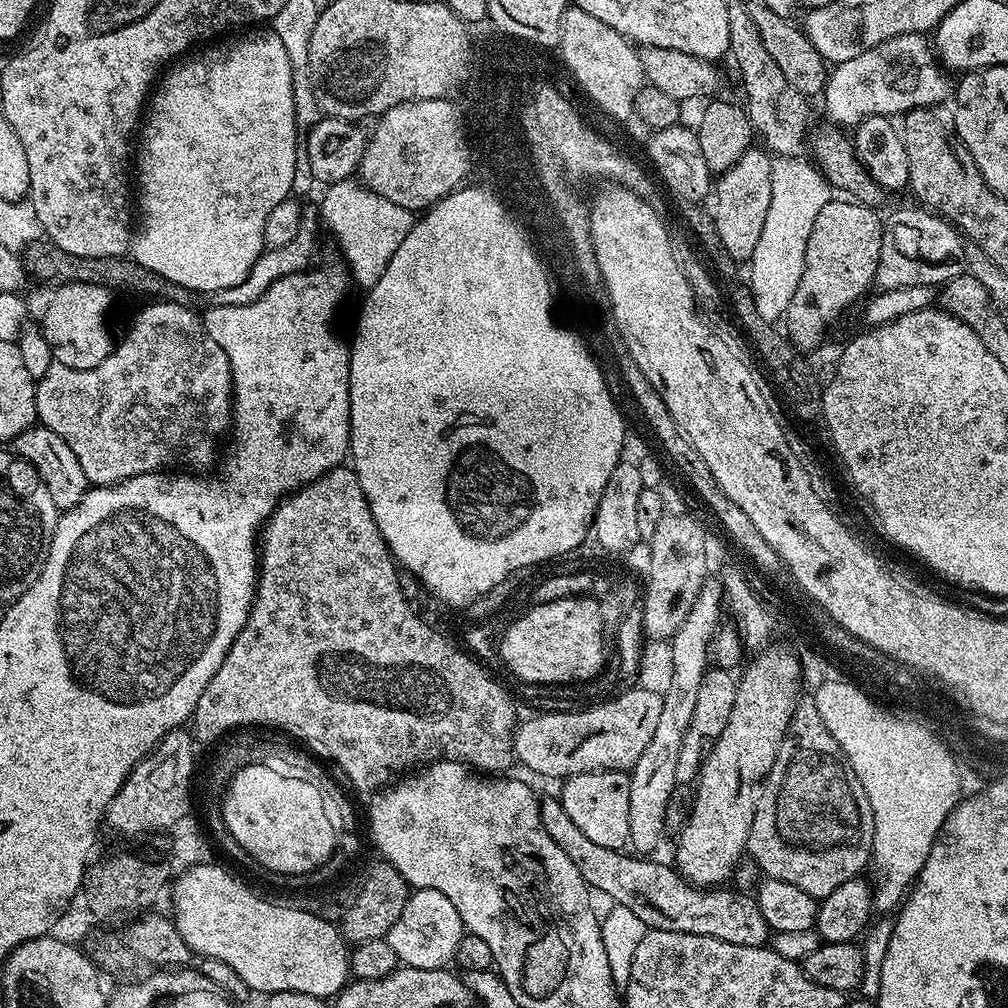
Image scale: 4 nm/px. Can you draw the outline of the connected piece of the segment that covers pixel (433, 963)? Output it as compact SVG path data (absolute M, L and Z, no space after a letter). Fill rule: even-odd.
M418 888L409 895L402 914L390 926L386 939L401 965L434 970L448 968L453 963L458 942L465 935L466 929L462 918L458 918L458 910L454 910L454 902L450 902L446 894L438 894L438 890Z

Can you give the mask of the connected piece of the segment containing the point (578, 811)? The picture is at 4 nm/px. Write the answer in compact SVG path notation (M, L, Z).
M627 771L583 772L563 781L564 789L558 792L558 798L562 806L566 806L570 822L574 822L574 826L578 826L578 830L582 830L582 834L586 834L590 842L620 850L629 843L631 781L631 775Z

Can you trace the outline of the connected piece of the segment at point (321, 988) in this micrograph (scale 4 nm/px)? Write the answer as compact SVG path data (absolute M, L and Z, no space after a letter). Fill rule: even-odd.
M216 862L192 865L171 881L172 892L171 919L176 921L178 934L191 948L197 957L226 962L242 982L253 993L264 992L301 992L314 994L321 998L335 997L336 993L349 983L348 970L349 945L346 943L341 929L333 921L322 916L315 916L300 909L286 909L274 906L256 896L251 887L248 888L240 880L235 880Z

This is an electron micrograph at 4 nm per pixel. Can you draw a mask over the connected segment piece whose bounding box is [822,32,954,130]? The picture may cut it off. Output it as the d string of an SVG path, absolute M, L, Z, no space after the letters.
M919 32L898 34L870 46L870 50L862 50L858 58L850 58L850 62L842 62L829 71L822 101L824 116L832 123L830 125L852 130L866 116L896 118L913 108L920 108L920 100L916 100L916 96L908 96L908 84L900 84L900 80L892 76L892 72L896 72L896 64L900 64L900 60L892 60L892 52L912 52L912 60L916 60L916 56L920 56L920 48L924 48L924 88L920 88L920 76L916 76L916 68L912 68L912 92L940 92L940 96L944 96L954 80L939 63L932 68L938 60L936 56L928 60L928 55L934 52L929 37Z

